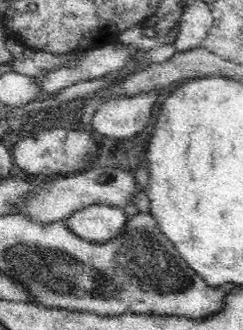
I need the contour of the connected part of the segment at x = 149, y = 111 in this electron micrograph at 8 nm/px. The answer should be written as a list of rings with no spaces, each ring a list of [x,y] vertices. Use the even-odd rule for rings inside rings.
[[[161,89],[119,97],[101,103],[92,117],[92,127],[99,134],[115,140],[132,138],[143,132],[153,116],[153,106]]]

